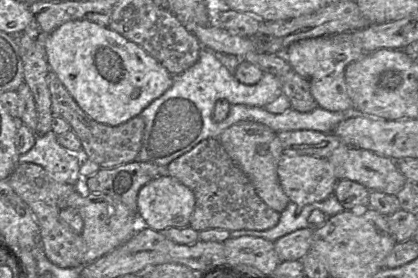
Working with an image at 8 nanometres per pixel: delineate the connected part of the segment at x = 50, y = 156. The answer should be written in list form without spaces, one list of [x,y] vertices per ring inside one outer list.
[[[52,130],[37,136],[34,146],[27,153],[19,155],[18,164],[23,163],[41,166],[50,178],[61,184],[76,185],[81,179],[81,157],[62,147]]]

